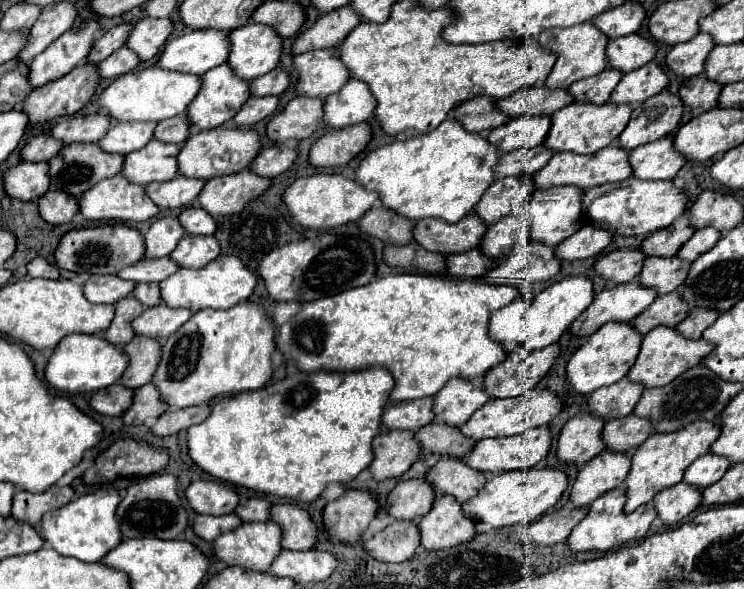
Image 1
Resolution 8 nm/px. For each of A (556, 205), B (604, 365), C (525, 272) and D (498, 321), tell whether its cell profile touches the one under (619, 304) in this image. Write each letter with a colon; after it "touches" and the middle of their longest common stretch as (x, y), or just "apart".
A: apart
B: touches (608, 322)
C: apart
D: touches (582, 312)

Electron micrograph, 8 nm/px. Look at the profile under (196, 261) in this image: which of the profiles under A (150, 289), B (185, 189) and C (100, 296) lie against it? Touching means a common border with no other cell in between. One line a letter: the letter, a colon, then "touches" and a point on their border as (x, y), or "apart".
A: apart
B: apart
C: apart

